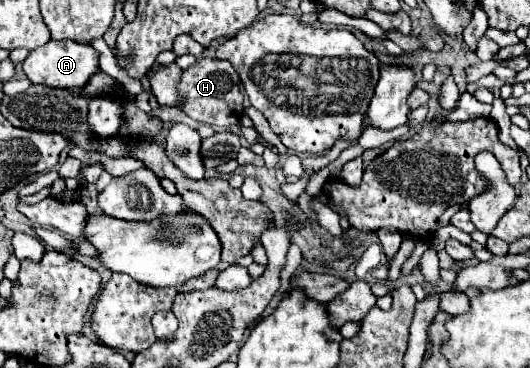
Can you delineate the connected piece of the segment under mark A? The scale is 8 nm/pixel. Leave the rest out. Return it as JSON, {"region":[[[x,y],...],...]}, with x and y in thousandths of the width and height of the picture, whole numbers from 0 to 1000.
{"region":[[[96,109],[85,125],[62,136],[47,158],[43,196],[62,228],[123,245],[153,245],[164,228],[164,217],[179,196],[187,196],[187,141],[168,120],[142,120],[138,109]]]}

